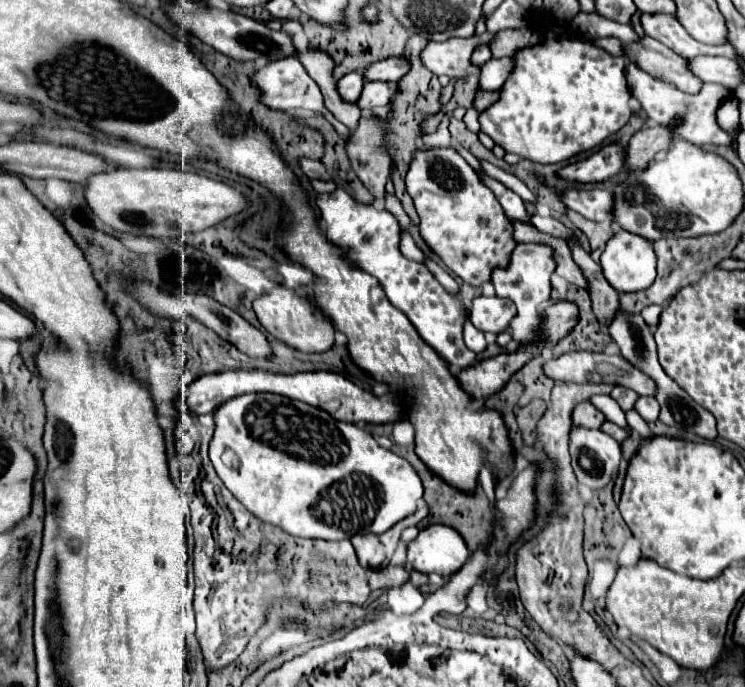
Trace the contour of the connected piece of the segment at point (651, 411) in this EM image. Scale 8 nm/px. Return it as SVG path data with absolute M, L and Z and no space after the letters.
M640 397L634 405L634 409L644 417L644 421L652 423L658 419L660 415L660 403L654 397Z

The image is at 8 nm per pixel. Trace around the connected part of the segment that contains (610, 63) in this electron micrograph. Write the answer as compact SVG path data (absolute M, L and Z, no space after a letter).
M530 23L544 37L542 43L518 49L512 59L516 67L508 75L500 89L500 99L480 113L480 125L486 135L494 139L496 145L504 147L506 153L520 155L534 163L560 163L582 151L598 147L604 139L622 129L630 119L630 91L624 77L624 57L614 57L604 49L596 47L586 39L568 37L564 25L540 25Z

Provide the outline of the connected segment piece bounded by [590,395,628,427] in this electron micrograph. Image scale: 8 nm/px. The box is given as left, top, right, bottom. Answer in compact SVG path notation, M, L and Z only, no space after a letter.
M596 395L590 399L596 407L600 407L600 411L606 415L606 419L614 421L616 425L620 427L626 427L626 417L624 417L624 411L616 405L616 401L610 397L610 395Z

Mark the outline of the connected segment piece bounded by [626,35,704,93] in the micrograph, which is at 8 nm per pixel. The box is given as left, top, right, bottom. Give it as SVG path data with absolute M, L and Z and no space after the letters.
M644 37L640 43L626 45L626 57L636 61L652 75L660 75L660 79L672 81L678 89L686 91L700 91L702 81L692 73L690 61L676 55L672 49L662 45L652 37Z

